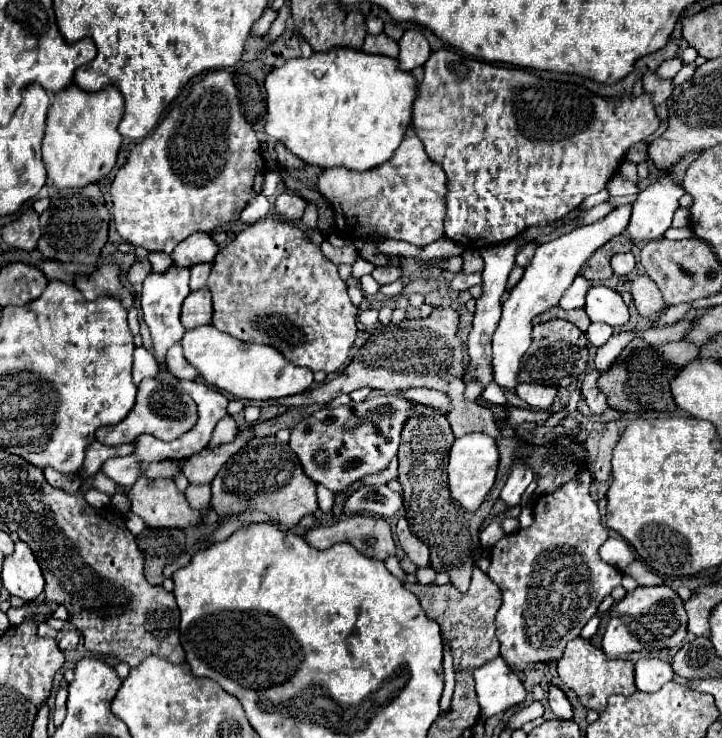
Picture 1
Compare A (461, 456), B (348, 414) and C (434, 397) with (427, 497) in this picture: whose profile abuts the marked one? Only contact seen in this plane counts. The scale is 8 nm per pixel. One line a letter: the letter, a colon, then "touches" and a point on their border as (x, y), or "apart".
A: touches (447, 481)
B: touches (401, 430)
C: touches (432, 406)

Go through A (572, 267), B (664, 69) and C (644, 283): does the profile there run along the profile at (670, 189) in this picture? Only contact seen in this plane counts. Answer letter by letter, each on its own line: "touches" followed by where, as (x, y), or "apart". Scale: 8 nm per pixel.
A: touches (629, 218)
B: apart
C: apart

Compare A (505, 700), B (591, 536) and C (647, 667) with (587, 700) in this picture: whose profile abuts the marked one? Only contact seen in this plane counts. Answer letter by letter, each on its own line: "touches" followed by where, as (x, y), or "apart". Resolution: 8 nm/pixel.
A: apart
B: touches (565, 646)
C: touches (634, 677)

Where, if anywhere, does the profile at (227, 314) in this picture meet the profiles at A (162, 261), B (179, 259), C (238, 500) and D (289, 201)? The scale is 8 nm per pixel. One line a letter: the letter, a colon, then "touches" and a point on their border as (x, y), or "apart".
A: apart
B: touches (216, 254)
C: apart
D: touches (283, 219)

